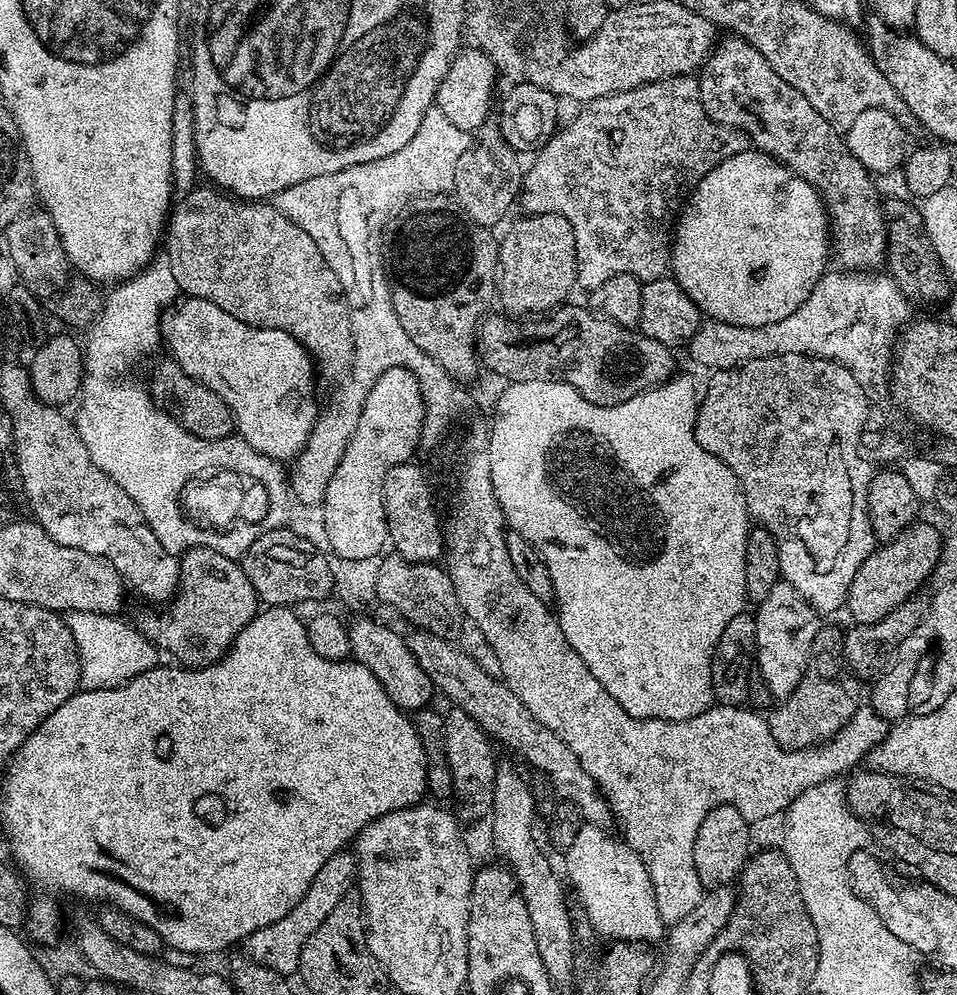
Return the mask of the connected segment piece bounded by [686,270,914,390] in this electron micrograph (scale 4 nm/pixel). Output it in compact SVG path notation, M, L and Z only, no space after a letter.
M839 270L840 272L825 271L816 288L786 318L779 322L770 322L770 326L734 326L726 322L705 319L686 342L688 356L696 364L701 364L707 370L722 368L737 368L751 360L770 358L782 354L802 354L803 356L821 356L823 360L833 360L846 366L858 378L858 382L865 389L880 388L889 383L890 361L894 356L894 345L898 340L898 333L913 319L913 305L904 296L891 276L879 276L876 270Z

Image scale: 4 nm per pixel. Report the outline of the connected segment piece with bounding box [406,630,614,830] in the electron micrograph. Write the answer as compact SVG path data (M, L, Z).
M414 630L410 634L406 639L411 653L418 659L418 664L430 678L433 687L439 693L441 691L451 701L451 705L470 714L491 739L514 750L529 764L529 769L546 774L557 797L573 804L580 811L581 821L597 824L605 830L613 827L612 808L594 778L582 770L582 764L574 752L548 726L534 717L505 682L495 675L490 676L468 653L454 646L453 641L422 630Z

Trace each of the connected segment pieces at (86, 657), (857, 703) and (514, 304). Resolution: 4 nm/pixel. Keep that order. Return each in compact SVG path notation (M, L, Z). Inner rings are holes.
M97 612L67 613L68 629L74 634L74 642L80 655L80 688L84 690L106 690L117 688L138 674L157 667L158 649L145 640L139 627L127 624L116 616L103 616Z
M822 626L810 646L808 673L798 682L792 696L779 701L767 713L770 734L783 748L807 748L831 740L861 707L859 683L844 662L844 632Z
M551 212L550 214L538 214L530 216L527 214L521 215L521 220L516 220L508 228L508 233L505 234L504 240L499 241L500 245L500 266L498 269L498 304L501 304L505 313L511 314L516 318L528 318L533 314L547 314L563 305L569 299L568 296L572 292L572 288L577 287L576 282L576 243L574 242L574 230L570 226L570 222L566 222L566 218L562 218L558 214Z

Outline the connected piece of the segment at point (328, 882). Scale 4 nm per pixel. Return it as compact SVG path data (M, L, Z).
M348 850L334 853L330 862L326 862L326 866L322 866L322 870L318 870L314 882L310 882L306 894L293 906L290 914L286 914L278 922L258 930L253 936L248 937L246 947L248 947L249 954L252 955L249 956L251 963L266 966L285 978L291 977L291 972L299 964L301 967L302 961L305 959L306 942L312 937L314 930L318 930L318 926L322 926L322 922L326 922L330 910L334 910L334 906L338 906L338 902L342 902L349 895L348 887L351 884L353 887L356 879L355 855Z

